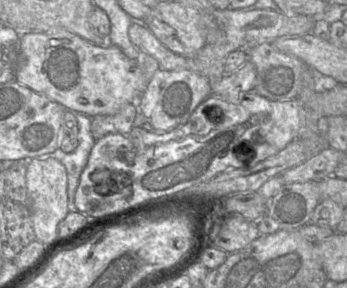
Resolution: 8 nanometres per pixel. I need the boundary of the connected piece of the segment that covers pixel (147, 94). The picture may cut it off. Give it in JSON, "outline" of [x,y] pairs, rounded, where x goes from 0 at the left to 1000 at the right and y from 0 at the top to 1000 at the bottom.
{"outline":[[[458,240],[395,347],[395,372],[429,413],[447,458],[481,458],[539,424],[553,389],[608,323],[608,281],[573,253]]]}

